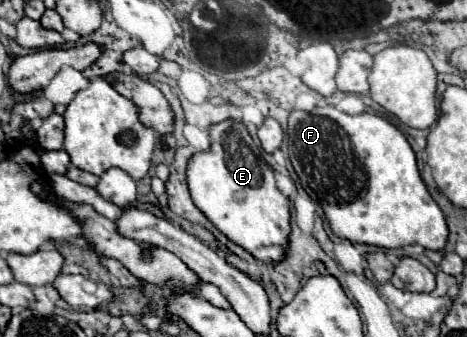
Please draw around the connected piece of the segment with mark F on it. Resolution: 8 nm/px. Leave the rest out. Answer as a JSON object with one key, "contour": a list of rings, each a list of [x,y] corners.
{"contour":[[[330,105],[316,107],[312,113],[294,111],[288,119],[288,151],[304,191],[320,203],[336,237],[348,239],[350,243],[366,243],[386,249],[398,249],[406,245],[422,245],[424,249],[432,251],[444,249],[448,239],[444,213],[430,197],[418,173],[410,143],[386,119],[374,113],[346,115]]]}

